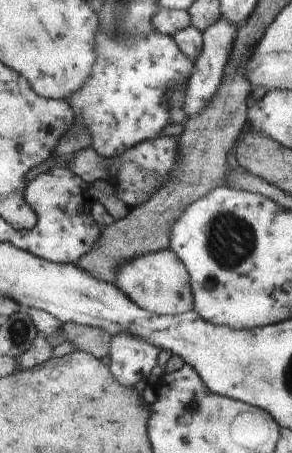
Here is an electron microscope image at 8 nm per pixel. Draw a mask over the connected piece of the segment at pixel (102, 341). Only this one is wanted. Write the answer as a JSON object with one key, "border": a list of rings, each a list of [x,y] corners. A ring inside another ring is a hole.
{"border":[[[64,324],[63,332],[67,336],[68,341],[73,341],[77,350],[87,351],[100,359],[103,359],[103,357],[107,357],[107,355],[112,353],[114,336],[113,333],[109,333],[109,331],[106,331],[105,329],[80,324]]]}

